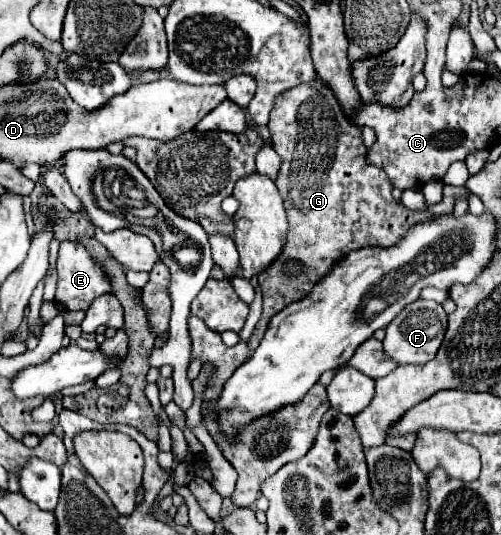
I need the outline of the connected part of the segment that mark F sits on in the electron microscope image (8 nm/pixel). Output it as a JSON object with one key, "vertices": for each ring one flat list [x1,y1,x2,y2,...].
{"vertices":[[419,299,407,305,407,309,403,309,403,313,399,313,399,317,395,317,395,321,391,321,391,325,385,327,387,335,383,339,383,349,387,357,391,357,391,361,395,361,397,365,409,365,409,363,423,365,435,357,445,337,445,329,447,329,447,313,443,311,443,307,435,301]]}

